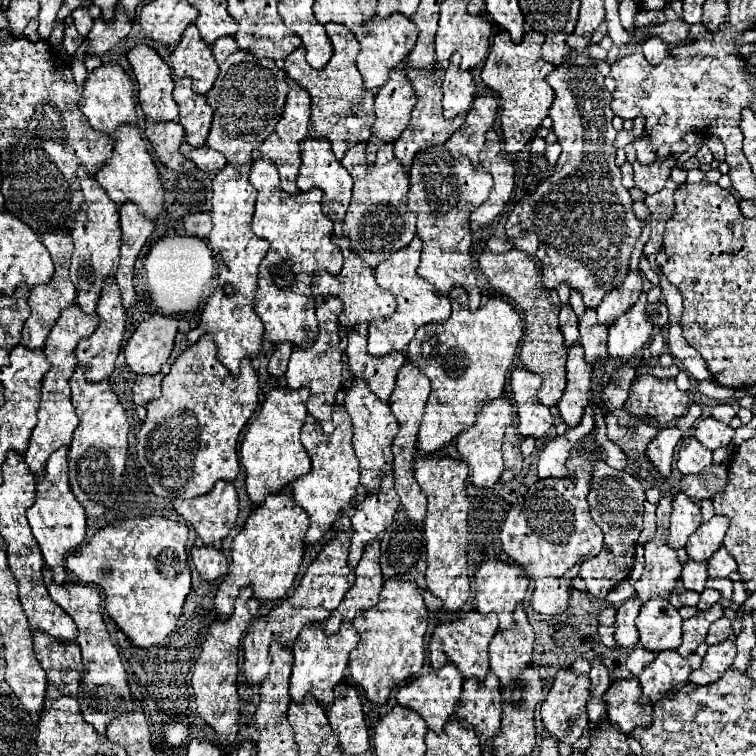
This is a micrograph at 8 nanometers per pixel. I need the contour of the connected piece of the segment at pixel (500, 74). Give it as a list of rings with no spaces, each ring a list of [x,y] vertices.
[[[535,30],[527,32],[519,44],[511,40],[509,32],[499,32],[481,70],[481,80],[501,98],[501,130],[507,152],[519,152],[519,142],[533,140],[533,130],[541,126],[541,120],[547,116],[547,110],[555,100],[553,88],[545,80],[545,76],[553,72],[555,66],[541,58],[543,42],[545,36]]]

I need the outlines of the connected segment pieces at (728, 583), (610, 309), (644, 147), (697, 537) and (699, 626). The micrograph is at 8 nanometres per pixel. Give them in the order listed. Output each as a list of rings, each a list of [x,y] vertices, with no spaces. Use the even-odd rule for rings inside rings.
[[[707,578],[707,588],[719,590],[725,600],[731,600],[731,596],[733,596],[733,580],[731,578]]]
[[[629,272],[625,282],[619,288],[615,288],[613,292],[609,292],[609,296],[605,296],[605,300],[599,304],[597,320],[601,324],[613,324],[617,318],[621,318],[625,312],[629,312],[629,308],[637,302],[641,291],[641,277]]]
[[[645,138],[635,140],[635,150],[637,150],[637,162],[641,164],[653,164],[657,160],[657,154],[653,148],[649,148],[649,142]]]
[[[713,516],[709,522],[703,522],[687,540],[685,550],[691,560],[703,562],[709,560],[721,546],[725,532],[729,528],[729,518]]]
[[[721,602],[713,604],[709,610],[705,612],[697,612],[693,618],[689,620],[683,620],[683,642],[681,646],[677,648],[677,652],[685,658],[689,656],[691,652],[697,650],[697,646],[701,642],[705,642],[705,636],[707,636],[707,630],[713,622],[717,622],[719,618],[723,616],[723,606]]]

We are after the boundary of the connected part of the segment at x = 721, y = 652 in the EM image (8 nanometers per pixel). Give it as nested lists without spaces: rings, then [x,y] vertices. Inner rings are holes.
[[[731,640],[711,646],[703,658],[701,668],[697,668],[689,674],[689,682],[711,684],[711,682],[719,680],[727,668],[731,668],[733,660],[735,660],[735,644]]]

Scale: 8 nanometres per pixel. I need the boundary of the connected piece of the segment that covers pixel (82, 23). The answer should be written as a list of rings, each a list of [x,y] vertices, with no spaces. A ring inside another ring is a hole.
[[[77,8],[77,10],[73,10],[73,24],[75,24],[77,32],[85,38],[93,26],[93,18],[87,14],[85,8]]]

